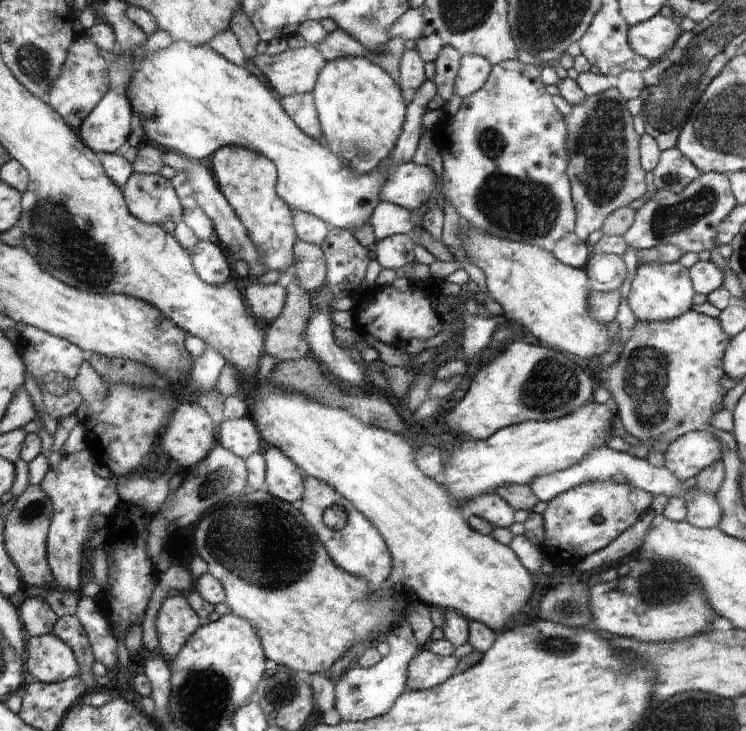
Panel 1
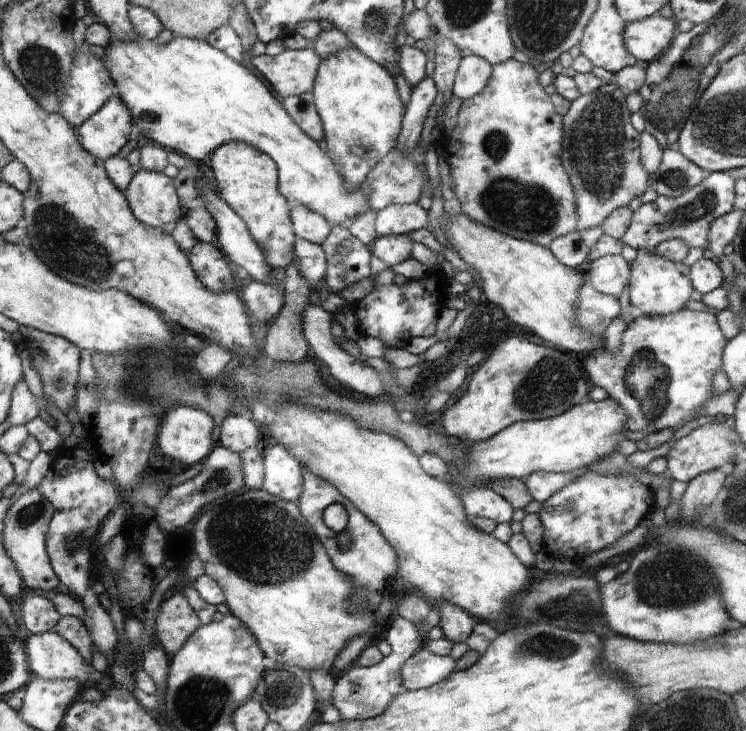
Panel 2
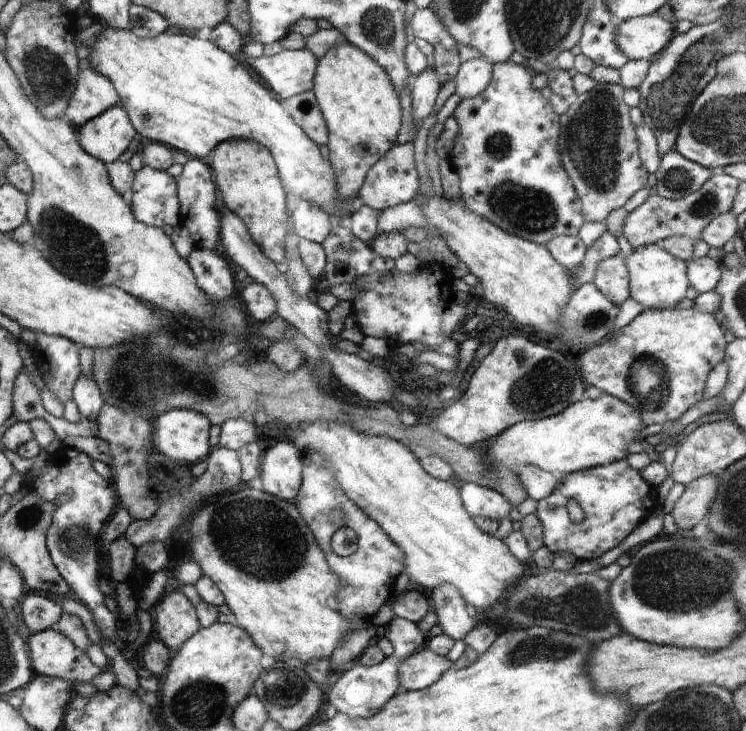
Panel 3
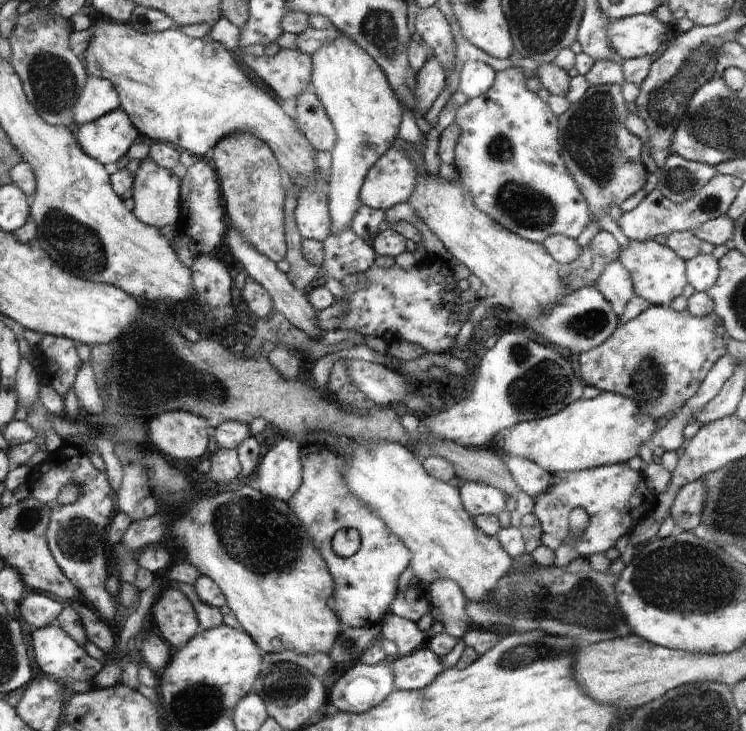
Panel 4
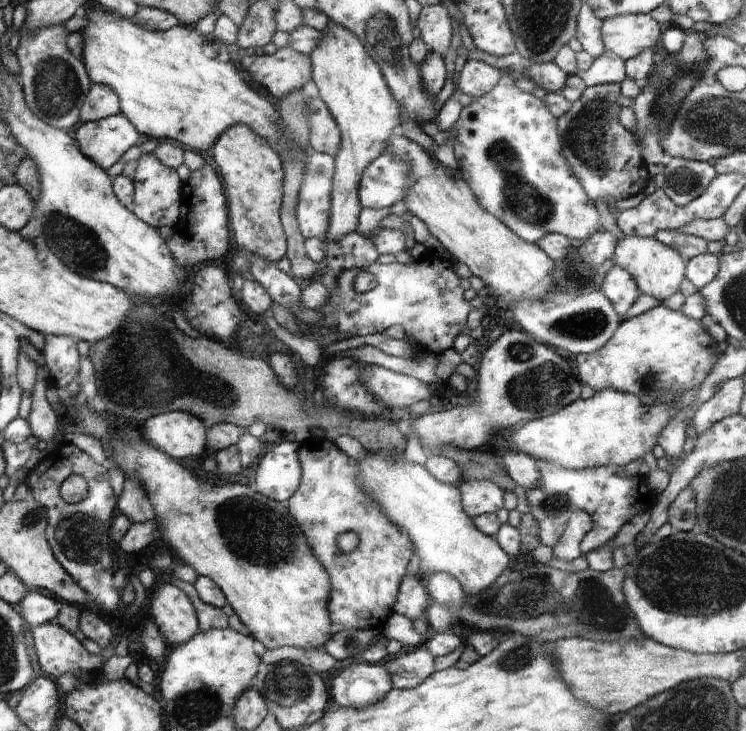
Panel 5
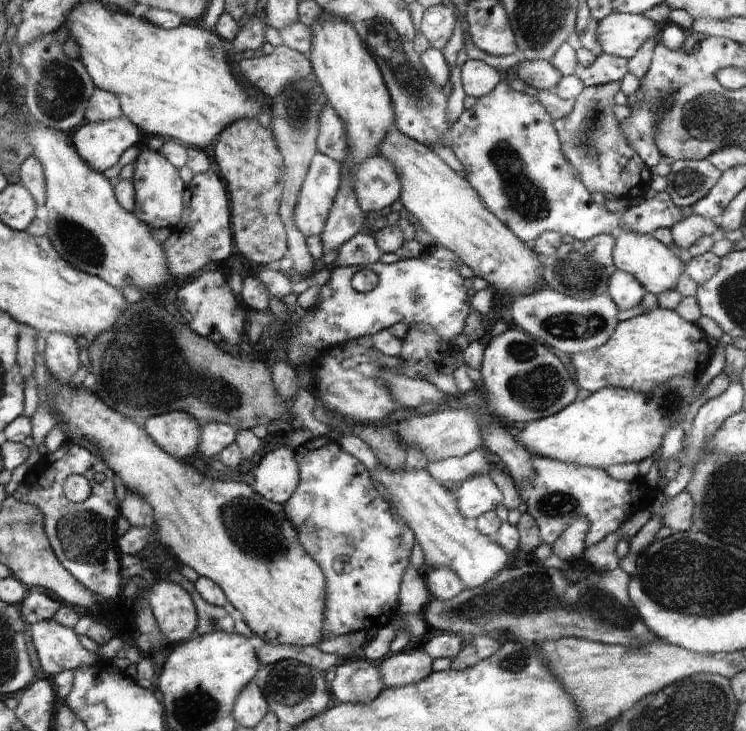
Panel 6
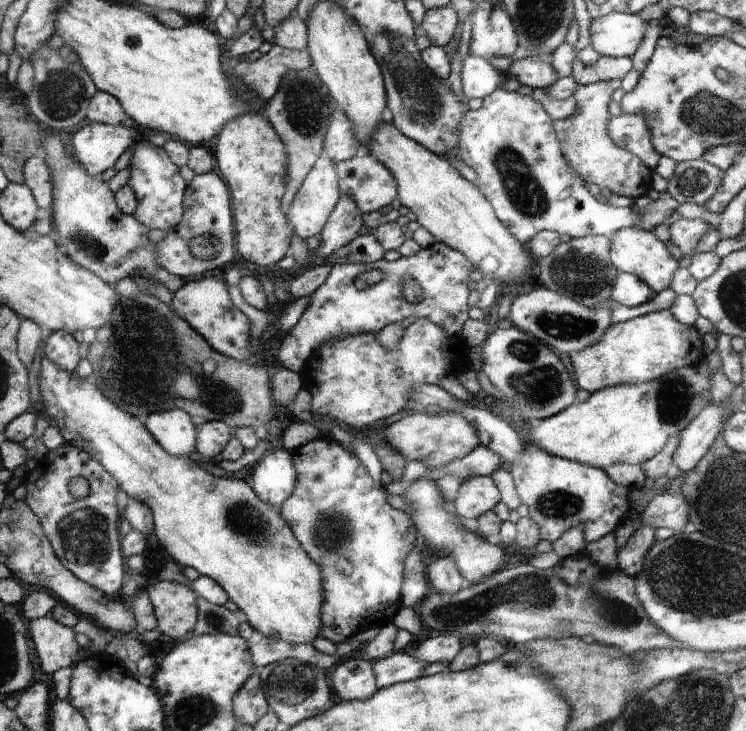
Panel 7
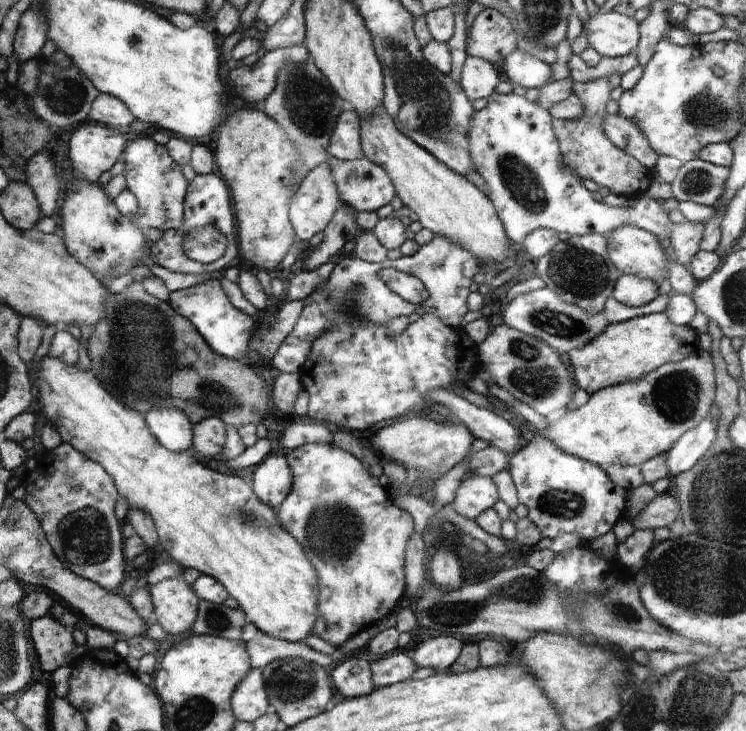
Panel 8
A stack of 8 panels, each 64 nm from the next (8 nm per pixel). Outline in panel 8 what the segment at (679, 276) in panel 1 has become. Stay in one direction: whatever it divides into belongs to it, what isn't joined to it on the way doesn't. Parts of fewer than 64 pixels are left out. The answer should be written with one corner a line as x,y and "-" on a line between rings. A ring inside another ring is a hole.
618,226
608,237
609,257
624,274
655,281
658,285
670,272
670,259
651,231
636,226

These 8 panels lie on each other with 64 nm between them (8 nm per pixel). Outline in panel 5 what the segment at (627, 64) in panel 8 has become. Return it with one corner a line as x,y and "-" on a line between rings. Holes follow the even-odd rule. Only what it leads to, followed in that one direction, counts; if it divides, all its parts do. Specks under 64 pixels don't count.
604,52
588,67
588,70
577,70
576,74
584,80
587,87
618,83
626,78
625,61
615,54

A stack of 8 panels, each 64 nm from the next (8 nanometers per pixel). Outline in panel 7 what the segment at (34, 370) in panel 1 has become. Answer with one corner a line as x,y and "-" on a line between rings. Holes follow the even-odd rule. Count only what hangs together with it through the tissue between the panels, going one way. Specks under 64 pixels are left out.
64,330
54,331
46,337
46,356
50,362
56,362
56,366
63,367
68,372
75,372
80,350
79,342

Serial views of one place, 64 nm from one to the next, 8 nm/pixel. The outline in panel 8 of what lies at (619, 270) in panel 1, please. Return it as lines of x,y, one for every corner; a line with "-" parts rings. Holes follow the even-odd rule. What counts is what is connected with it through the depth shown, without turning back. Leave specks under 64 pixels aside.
622,273
616,281
611,297
622,304
639,307
652,302
659,295
658,287
655,281

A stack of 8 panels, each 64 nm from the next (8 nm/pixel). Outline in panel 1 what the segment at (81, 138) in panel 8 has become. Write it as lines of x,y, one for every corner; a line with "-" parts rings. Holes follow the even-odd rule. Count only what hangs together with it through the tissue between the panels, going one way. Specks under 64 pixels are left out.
124,90
104,94
80,129
80,137
92,151
113,154
126,144
132,124
130,104

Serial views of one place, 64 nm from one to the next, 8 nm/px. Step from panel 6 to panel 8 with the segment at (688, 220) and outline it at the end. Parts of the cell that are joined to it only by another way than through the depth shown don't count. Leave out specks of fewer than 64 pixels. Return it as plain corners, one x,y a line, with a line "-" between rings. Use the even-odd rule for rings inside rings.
682,222
675,224
670,232
670,244
674,249
676,261
680,266
689,268
691,258
700,250
699,244
704,233
704,224

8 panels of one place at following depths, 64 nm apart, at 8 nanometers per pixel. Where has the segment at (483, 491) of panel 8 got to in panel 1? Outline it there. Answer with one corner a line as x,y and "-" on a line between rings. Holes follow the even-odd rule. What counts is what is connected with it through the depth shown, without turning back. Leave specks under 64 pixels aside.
484,494
462,504
462,516
467,520
471,515
486,520
494,528
509,529
515,523
515,510
498,494

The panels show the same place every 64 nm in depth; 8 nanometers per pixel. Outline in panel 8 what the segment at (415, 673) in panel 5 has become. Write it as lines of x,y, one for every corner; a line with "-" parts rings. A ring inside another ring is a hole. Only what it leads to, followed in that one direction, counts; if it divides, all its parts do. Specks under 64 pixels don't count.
399,650
372,661
371,671
374,675
375,688
395,685
400,680
410,679
410,676
418,670
418,664
414,664
414,661

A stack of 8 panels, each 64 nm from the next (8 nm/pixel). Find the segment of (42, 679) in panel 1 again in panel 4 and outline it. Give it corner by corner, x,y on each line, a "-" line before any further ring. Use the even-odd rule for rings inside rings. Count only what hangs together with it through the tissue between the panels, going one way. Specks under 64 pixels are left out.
52,624
35,629
32,636
36,660
49,677
92,682
101,671
103,664
92,658
62,627

